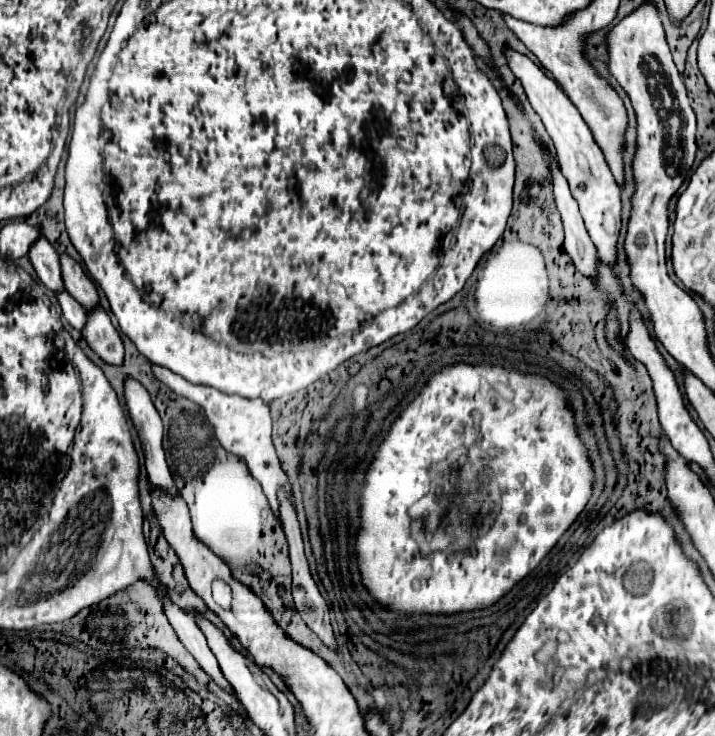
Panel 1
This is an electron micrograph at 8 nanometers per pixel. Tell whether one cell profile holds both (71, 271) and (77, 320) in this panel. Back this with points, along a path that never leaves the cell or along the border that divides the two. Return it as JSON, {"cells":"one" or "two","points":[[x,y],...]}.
{"cells":"two","points":[[65,290],[87,312]]}

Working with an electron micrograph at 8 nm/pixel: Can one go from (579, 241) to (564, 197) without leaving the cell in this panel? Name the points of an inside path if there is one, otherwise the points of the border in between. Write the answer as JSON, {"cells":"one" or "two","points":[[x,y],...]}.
{"cells":"one","points":[[571,219]]}

